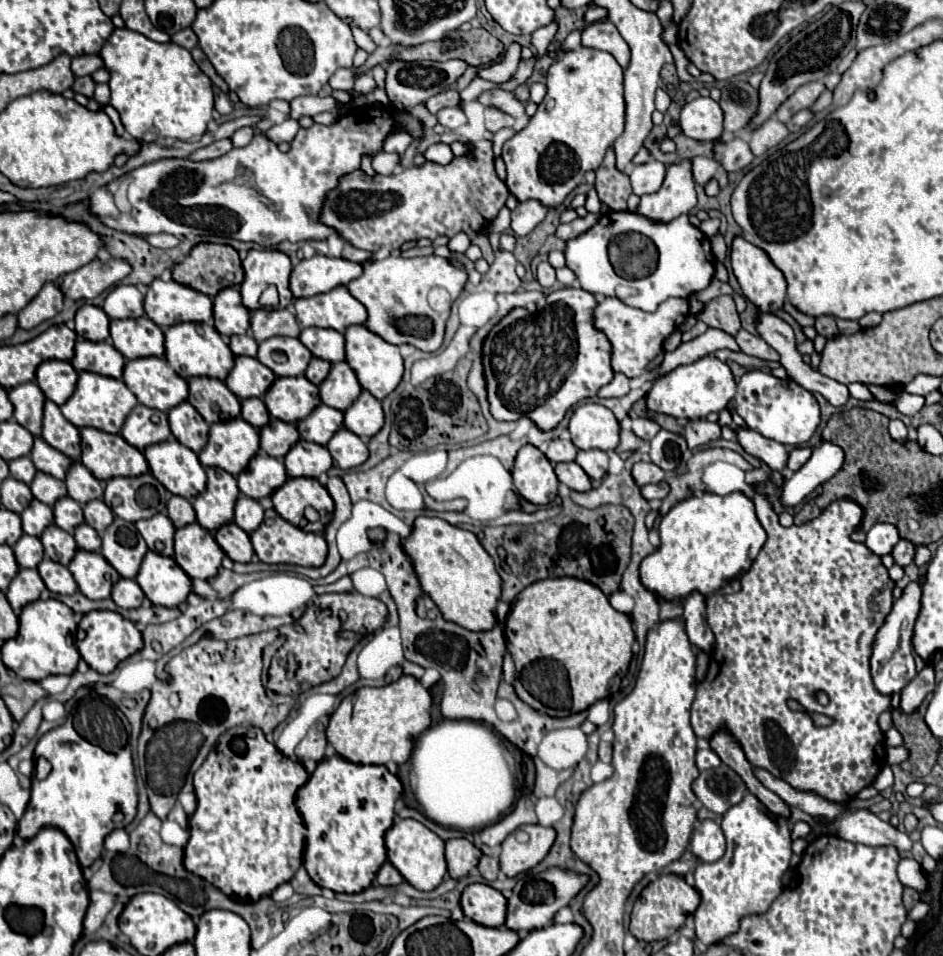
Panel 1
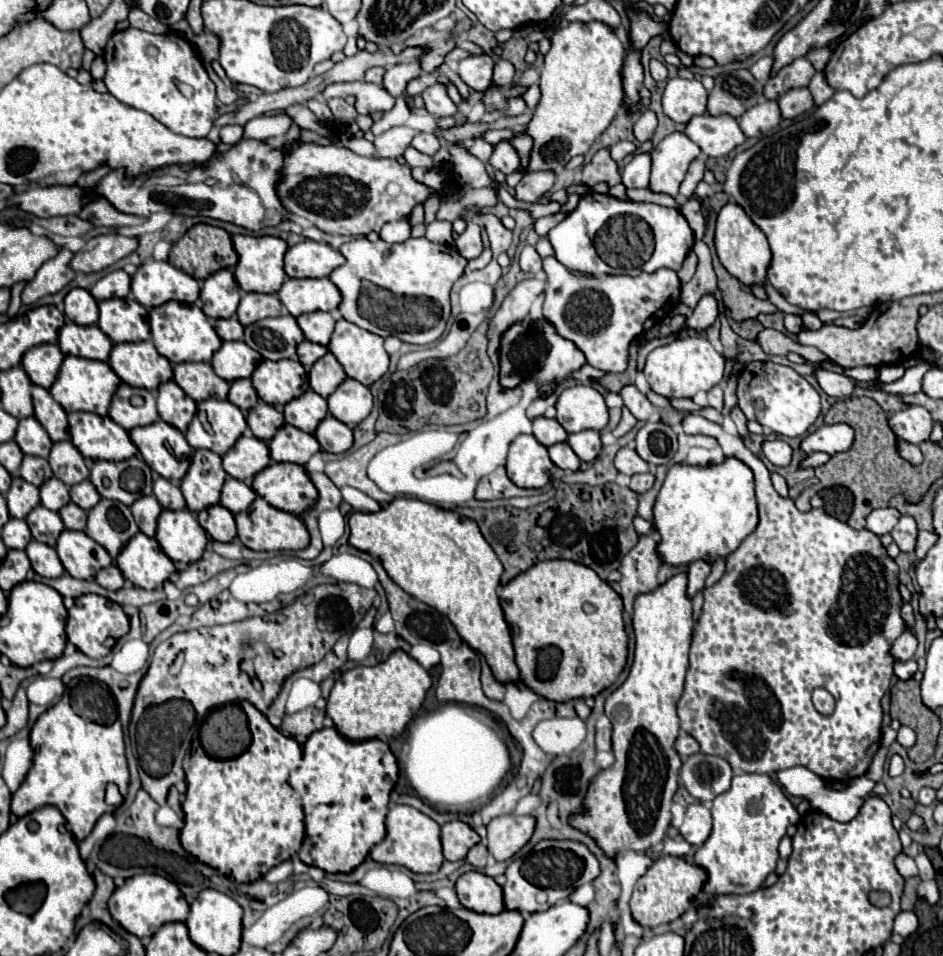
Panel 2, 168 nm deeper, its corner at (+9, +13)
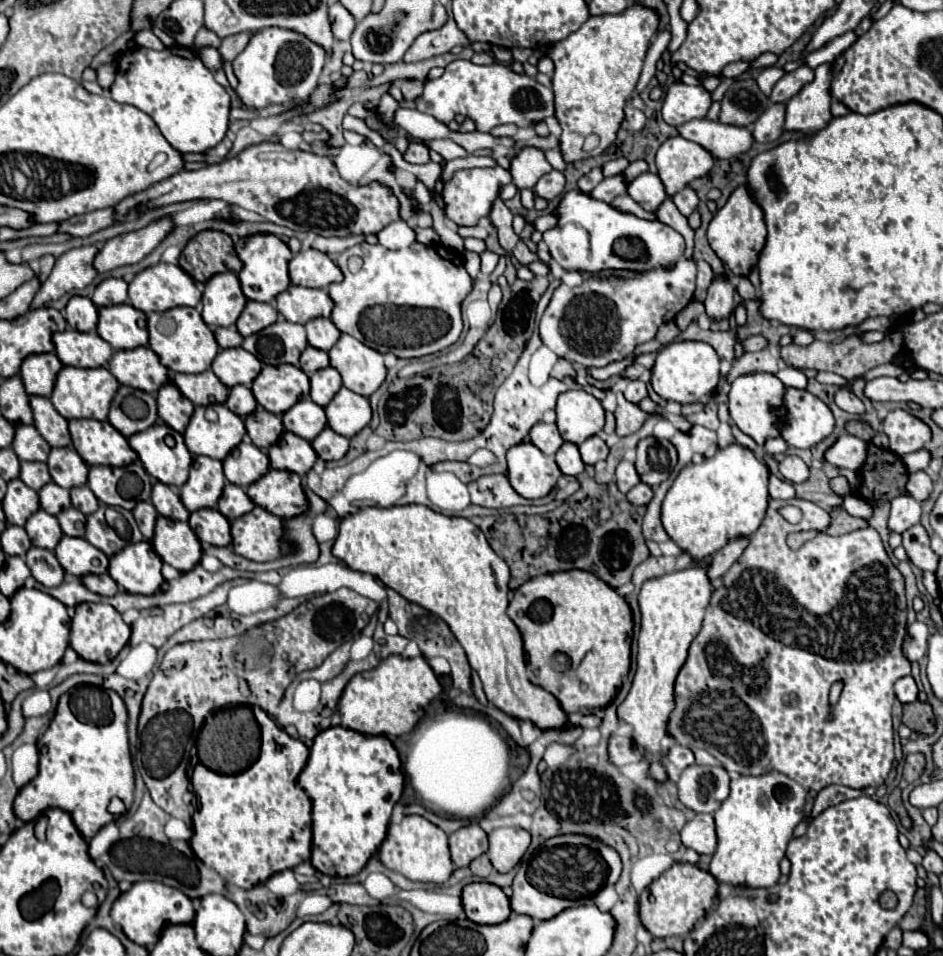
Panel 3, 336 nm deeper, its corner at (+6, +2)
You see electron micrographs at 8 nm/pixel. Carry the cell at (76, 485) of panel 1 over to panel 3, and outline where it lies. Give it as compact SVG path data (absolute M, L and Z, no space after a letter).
M61 447L53 449L49 459L49 473L53 481L63 487L63 489L73 489L87 485L87 475L89 475L89 465L77 455L75 449L71 447Z

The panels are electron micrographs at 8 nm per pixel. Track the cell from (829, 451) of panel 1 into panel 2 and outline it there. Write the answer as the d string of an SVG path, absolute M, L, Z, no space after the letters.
M814 452L814 454L808 454L808 458L806 458L800 466L802 466L802 468L808 468L808 466L816 468L816 466L826 464L828 460L830 460L830 456L828 456L828 454L824 454L824 452Z

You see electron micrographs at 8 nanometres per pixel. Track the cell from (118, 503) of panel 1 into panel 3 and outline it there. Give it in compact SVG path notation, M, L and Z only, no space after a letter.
M95 465L89 469L89 489L97 495L97 499L111 507L123 507L133 509L135 501L127 501L117 493L117 477L113 475L111 467Z

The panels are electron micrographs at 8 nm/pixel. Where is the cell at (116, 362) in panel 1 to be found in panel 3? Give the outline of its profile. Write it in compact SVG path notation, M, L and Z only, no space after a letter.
M67 329L53 335L55 353L63 365L71 367L103 367L113 355L113 347L99 339L97 333L81 333Z

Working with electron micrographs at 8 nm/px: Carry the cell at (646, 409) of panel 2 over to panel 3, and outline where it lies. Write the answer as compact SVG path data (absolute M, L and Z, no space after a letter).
M629 381L627 383L627 389L623 391L623 395L625 395L627 401L639 405L647 397L647 387L645 387L643 381Z

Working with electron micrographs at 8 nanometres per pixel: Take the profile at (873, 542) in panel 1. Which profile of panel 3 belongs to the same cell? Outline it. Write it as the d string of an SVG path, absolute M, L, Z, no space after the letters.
M899 495L891 499L891 515L889 515L889 531L903 533L921 519L919 503L909 495Z

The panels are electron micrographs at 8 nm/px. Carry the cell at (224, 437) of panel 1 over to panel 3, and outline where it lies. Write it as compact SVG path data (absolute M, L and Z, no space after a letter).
M211 405L211 409L217 413L217 421L207 421L203 417L203 407L197 407L183 433L183 439L193 455L207 455L223 461L229 451L243 441L245 423L225 405Z

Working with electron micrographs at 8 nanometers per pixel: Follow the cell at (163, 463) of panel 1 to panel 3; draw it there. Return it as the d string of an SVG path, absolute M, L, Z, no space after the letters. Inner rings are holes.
M157 423L147 431L131 435L129 443L137 451L147 473L157 481L169 487L181 487L187 481L193 457L187 451L181 433L171 431L165 423ZM167 435L175 439L175 447L165 443Z

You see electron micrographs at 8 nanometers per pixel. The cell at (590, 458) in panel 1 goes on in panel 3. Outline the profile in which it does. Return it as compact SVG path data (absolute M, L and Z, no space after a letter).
M593 435L579 445L579 453L581 453L581 459L583 459L585 465L595 465L597 461L607 459L609 449L607 449L601 435Z

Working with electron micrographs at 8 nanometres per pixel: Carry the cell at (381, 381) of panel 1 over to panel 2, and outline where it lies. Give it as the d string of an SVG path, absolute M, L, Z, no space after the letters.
M344 318L336 322L328 350L342 364L346 376L358 380L364 386L374 384L388 370L384 338L362 330L356 324L346 322Z

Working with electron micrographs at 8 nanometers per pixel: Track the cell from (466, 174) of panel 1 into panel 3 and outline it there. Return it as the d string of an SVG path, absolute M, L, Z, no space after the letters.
M265 141L265 143L257 143L257 145L243 149L239 155L225 159L223 163L207 165L207 167L197 169L197 171L175 173L173 177L151 185L143 193L123 199L115 207L115 211L127 213L135 205L141 205L141 203L145 207L163 207L163 205L181 203L181 201L195 201L195 199L221 199L229 205L237 205L241 209L259 213L263 219L267 219L275 225L283 225L283 227L289 227L293 231L313 231L321 237L377 235L383 227L387 227L389 223L399 219L399 209L401 209L399 199L395 197L391 187L387 187L379 181L373 181L373 183L367 183L367 185L353 185L339 175L335 161L331 157L317 155L317 153L311 153L311 151L301 151L301 149L285 149L281 143Z

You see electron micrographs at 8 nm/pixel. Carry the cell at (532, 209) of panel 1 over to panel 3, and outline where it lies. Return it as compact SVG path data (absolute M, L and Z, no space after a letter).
M551 171L551 173L547 173L547 175L543 175L539 181L537 181L537 185L533 187L533 193L537 195L537 197L543 197L543 199L547 199L547 201L553 201L553 199L557 199L561 193L563 193L563 189L565 189L565 177L563 177L563 173L561 171Z

